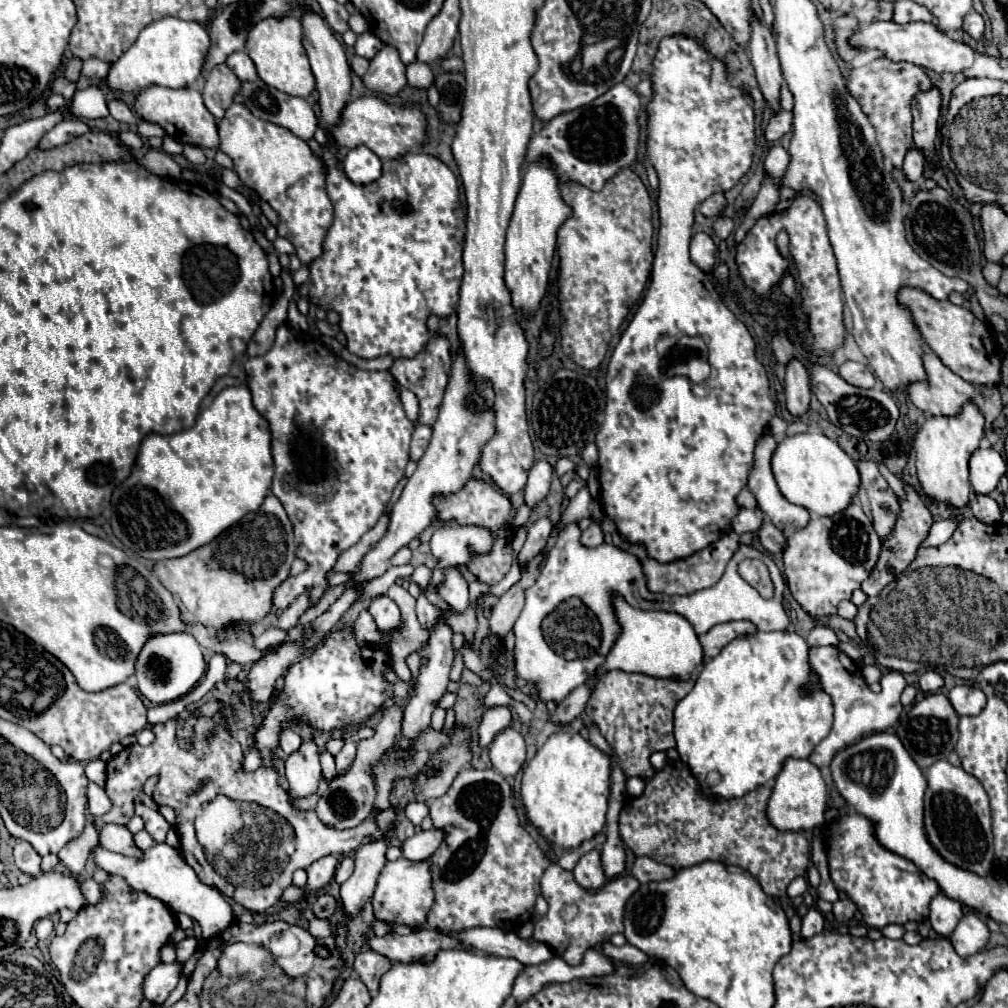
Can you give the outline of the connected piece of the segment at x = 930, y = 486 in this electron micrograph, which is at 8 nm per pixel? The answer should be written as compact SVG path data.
M973 402L963 406L963 412L955 418L945 416L927 416L921 430L915 434L915 450L917 450L917 478L921 482L921 492L937 504L947 504L951 508L969 506L969 458L979 448L979 440L983 438L983 416Z

